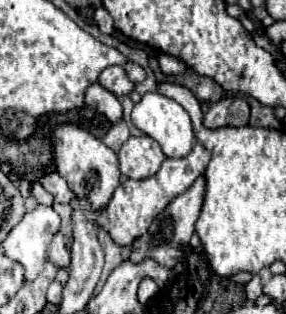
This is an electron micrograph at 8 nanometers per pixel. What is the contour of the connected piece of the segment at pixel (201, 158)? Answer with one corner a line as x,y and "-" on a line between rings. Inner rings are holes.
196,143
194,149
186,157
180,157
180,159
168,157
156,175
140,179
140,181
124,179
122,185
116,189
110,205
106,207
108,233
112,235
112,239
118,245
130,245
136,237
140,237
150,227
154,217
162,213
162,209
166,209
166,205
176,195
184,193
206,171
208,163
210,163
210,151
206,151
200,143

